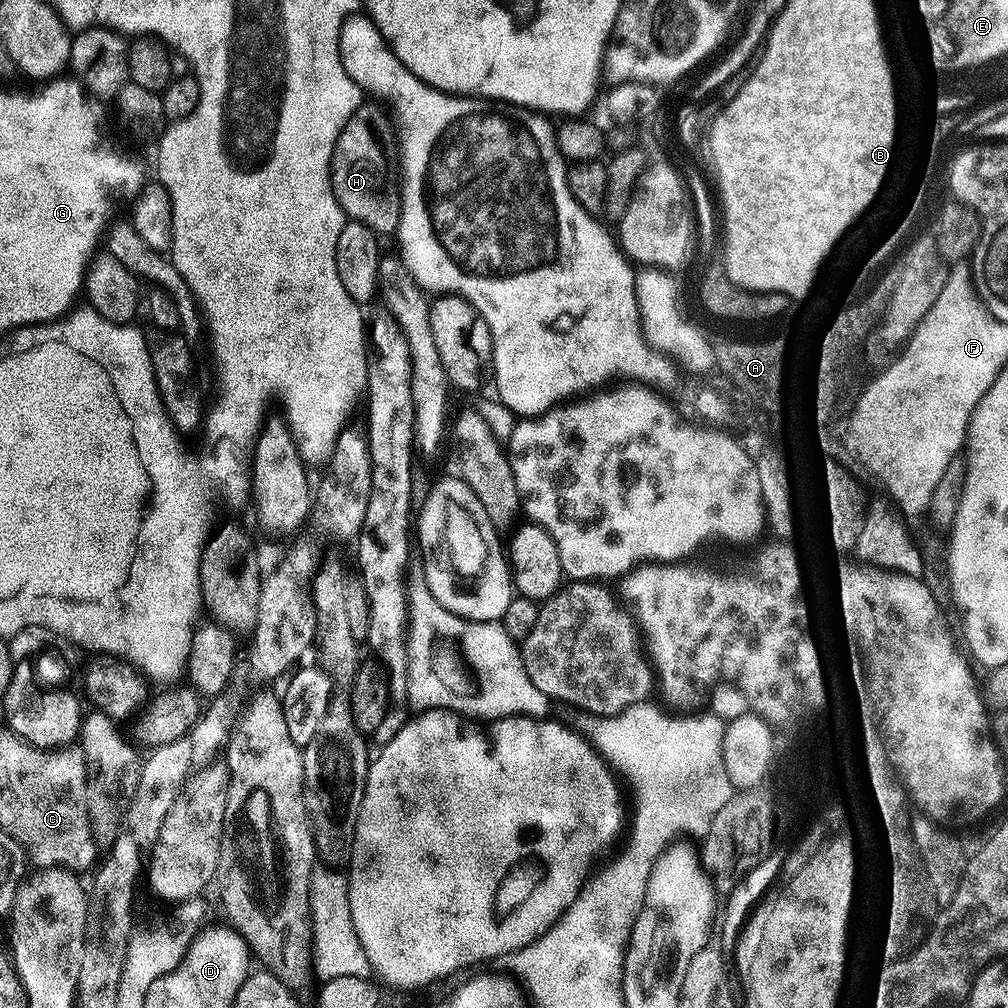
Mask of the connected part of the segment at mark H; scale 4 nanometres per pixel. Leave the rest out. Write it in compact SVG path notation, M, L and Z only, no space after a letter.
M353 114L338 134L332 147L332 157L327 163L327 180L348 220L375 225L376 215L384 208L384 152L371 126L360 114Z

